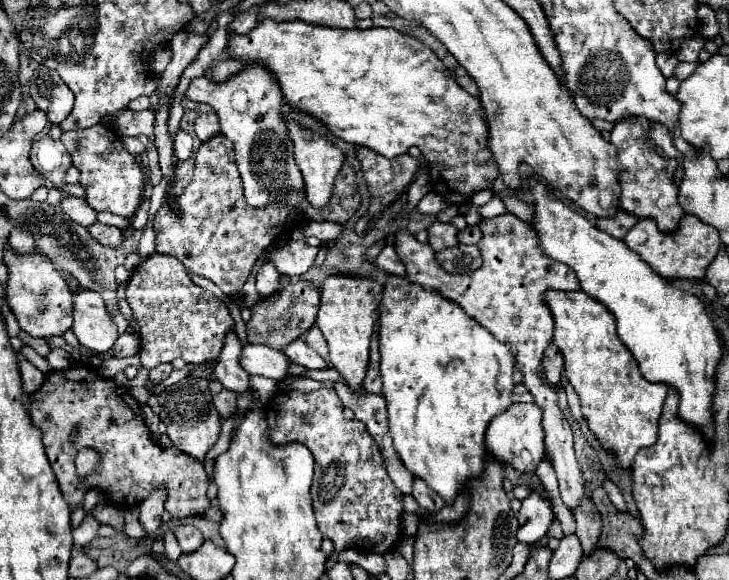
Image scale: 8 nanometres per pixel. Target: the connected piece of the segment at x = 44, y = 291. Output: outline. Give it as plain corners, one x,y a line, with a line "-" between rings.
10,245
6,247
6,265
10,271
8,287
6,287
6,299
16,315
20,327
30,333
32,337
44,337
50,339
54,335
62,335
66,329
72,327
72,293
64,281
64,277
54,269
54,265
34,253
28,257
18,257

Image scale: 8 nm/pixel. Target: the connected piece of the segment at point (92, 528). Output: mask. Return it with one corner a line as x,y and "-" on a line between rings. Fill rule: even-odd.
86,515
82,525
74,529
74,545
80,547
88,545
98,535
98,529
100,529
100,521
96,521
92,515

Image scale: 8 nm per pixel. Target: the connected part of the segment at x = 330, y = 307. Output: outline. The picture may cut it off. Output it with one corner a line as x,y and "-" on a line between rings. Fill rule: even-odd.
334,273
328,275
322,283
320,293
320,309
316,317
316,325
322,331
324,339
330,347
330,363
334,369
340,371
344,383
352,389
360,389
360,383
366,375
368,367
368,353
370,353
370,339
376,321
378,301
382,297
382,285
370,277
358,277
348,273

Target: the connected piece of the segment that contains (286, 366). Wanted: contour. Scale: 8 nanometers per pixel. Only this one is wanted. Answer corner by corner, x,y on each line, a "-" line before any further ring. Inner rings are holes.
244,345
240,363
250,375
262,375
274,381
284,381
290,375
290,359
286,359
284,351
272,351
266,345

